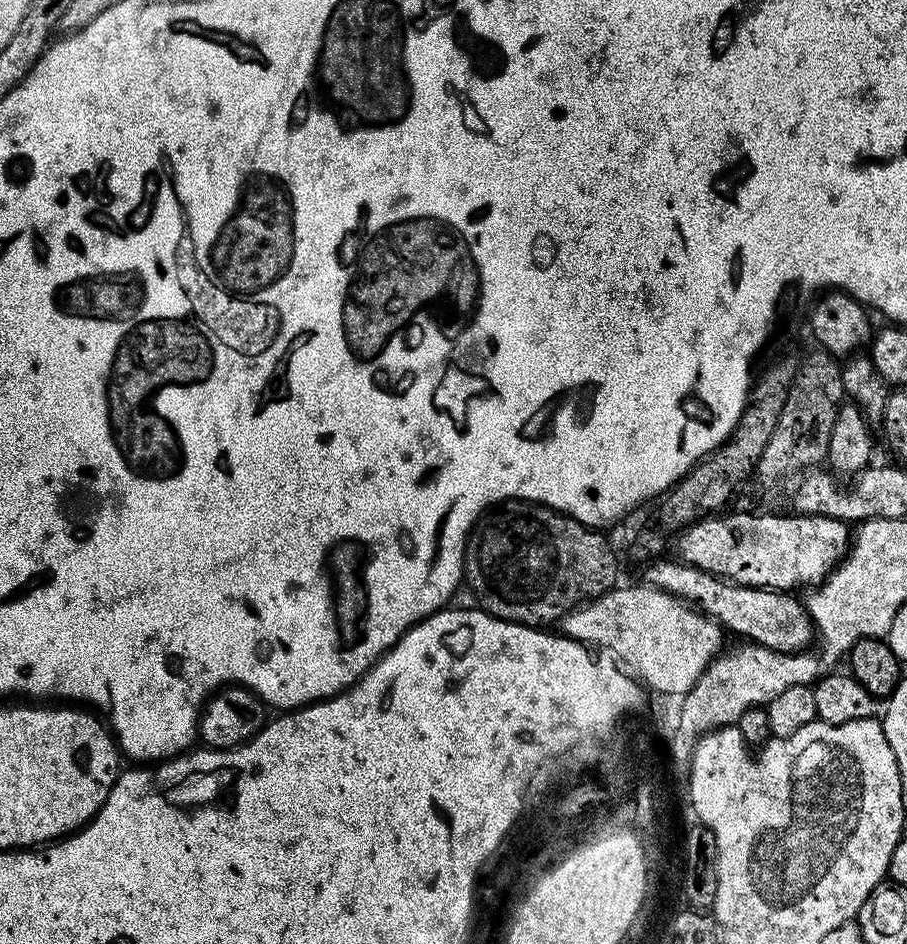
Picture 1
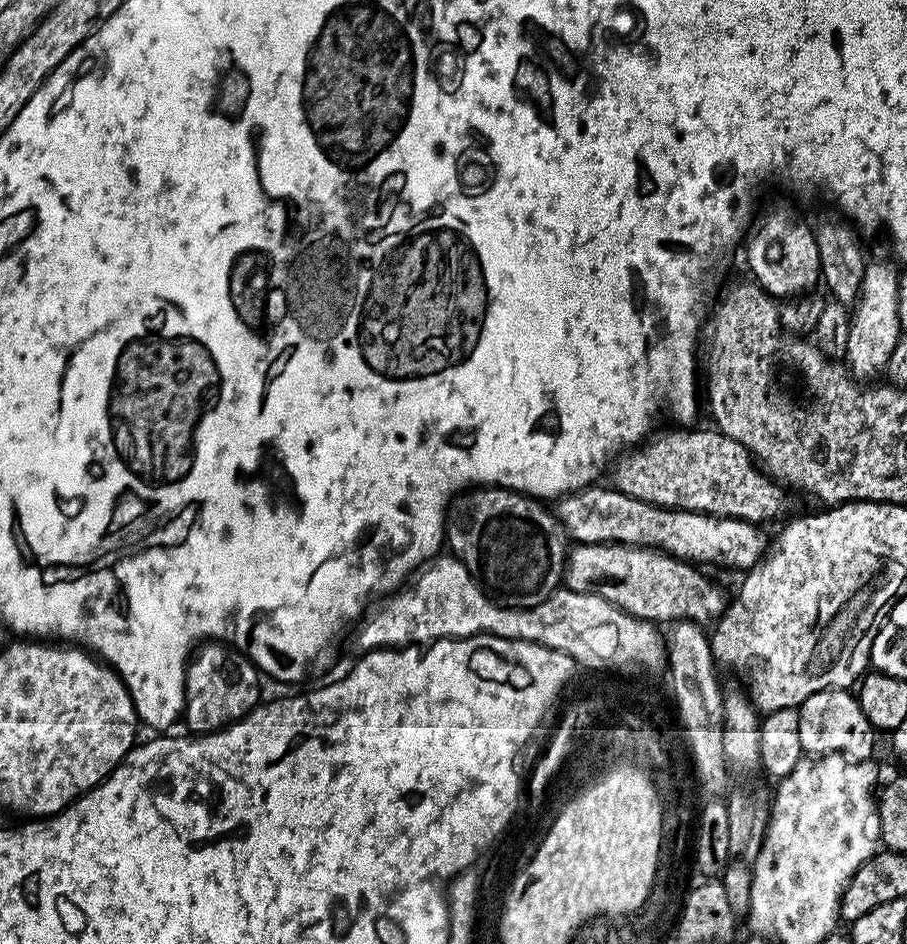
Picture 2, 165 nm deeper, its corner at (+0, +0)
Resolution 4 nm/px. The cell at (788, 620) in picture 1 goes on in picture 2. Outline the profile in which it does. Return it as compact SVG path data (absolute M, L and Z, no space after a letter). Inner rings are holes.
M577 543L566 557L562 580L576 592L593 592L640 620L694 620L704 626L707 620L715 622L724 615L726 599L723 590L696 568L699 567L643 546Z

